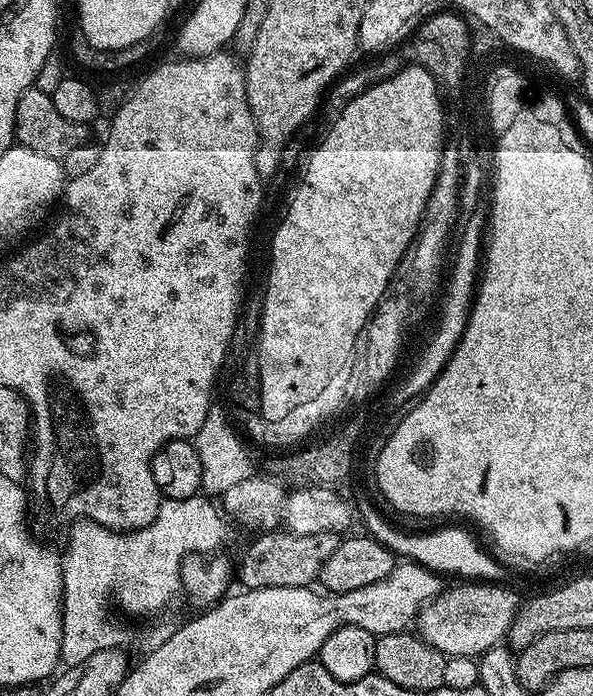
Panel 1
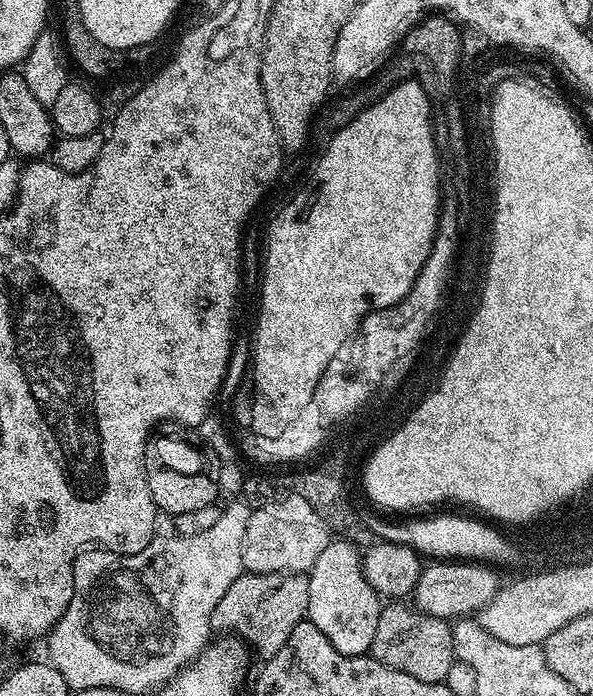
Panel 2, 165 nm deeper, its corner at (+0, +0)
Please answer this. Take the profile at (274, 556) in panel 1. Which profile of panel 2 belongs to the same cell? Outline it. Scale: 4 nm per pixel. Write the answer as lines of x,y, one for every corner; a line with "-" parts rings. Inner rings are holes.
250,572
240,575
226,590
222,602
214,606
212,615
212,627
217,633
219,632
237,632
254,651
260,655
260,658
267,658
278,654
282,646
286,646
286,638
290,638
290,630
298,626
300,620
305,619
308,615
308,578
304,574
285,574
275,572
274,574
258,574

